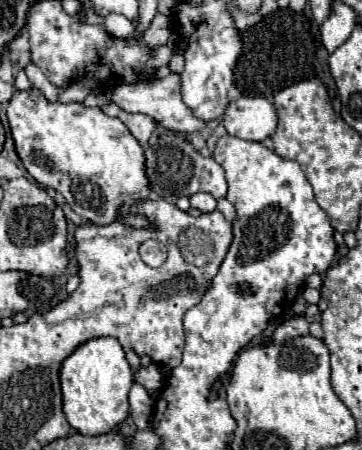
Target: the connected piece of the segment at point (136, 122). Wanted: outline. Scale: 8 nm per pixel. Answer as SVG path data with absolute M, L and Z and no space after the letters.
M111 103L111 105L107 105L107 107L103 107L103 111L107 113L107 115L111 115L111 117L117 117L117 119L121 119L123 123L125 123L125 127L131 131L131 135L145 147L147 145L147 141L149 141L149 137L151 137L151 133L155 131L155 121L149 117L149 115L141 115L141 113L127 113L127 111L123 111L121 107L117 107L115 103Z

